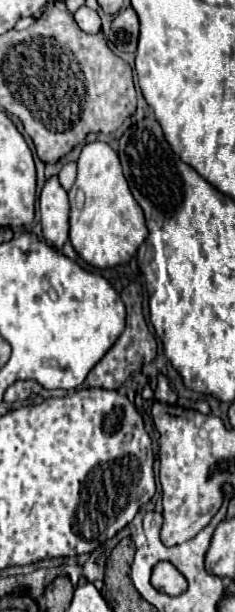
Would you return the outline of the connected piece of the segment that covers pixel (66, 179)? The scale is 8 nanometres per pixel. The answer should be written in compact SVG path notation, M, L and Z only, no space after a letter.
M69 161L67 165L63 165L63 169L59 171L59 181L61 181L61 185L63 185L67 191L69 191L71 185L75 183L75 171L77 171L77 167L75 167L73 161Z

